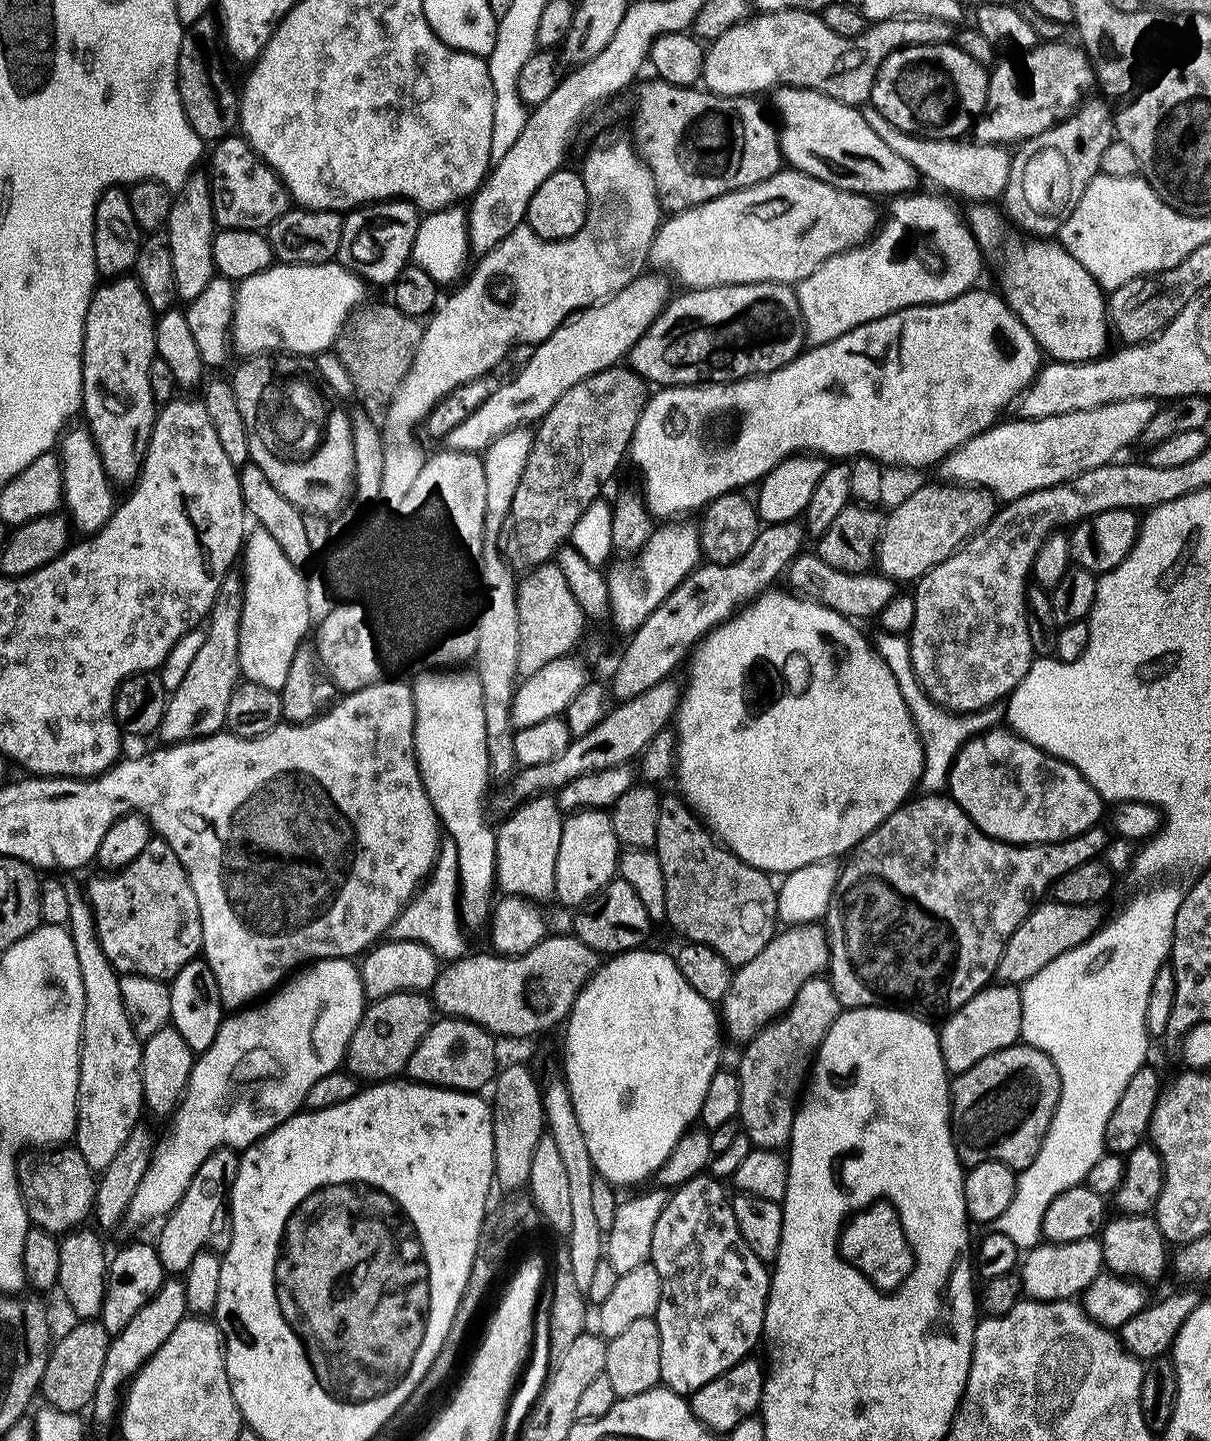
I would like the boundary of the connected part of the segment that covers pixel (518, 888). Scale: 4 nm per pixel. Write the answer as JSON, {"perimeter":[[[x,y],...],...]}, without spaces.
{"perimeter":[[[552,794],[532,796],[528,800],[519,801],[515,806],[517,808],[505,818],[504,825],[499,825],[499,827],[496,828],[496,884],[501,893],[510,896],[523,896],[525,900],[535,900],[537,902],[545,902],[544,900],[548,899],[551,901],[556,895],[556,887],[554,886],[554,865],[558,863],[558,845],[562,842],[562,826],[564,825],[565,813],[560,811],[559,799]]]}

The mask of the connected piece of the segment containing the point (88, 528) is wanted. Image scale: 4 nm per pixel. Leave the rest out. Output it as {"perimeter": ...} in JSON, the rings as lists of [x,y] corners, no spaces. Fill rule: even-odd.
{"perimeter":[[[69,427],[58,441],[58,459],[64,473],[63,507],[70,517],[70,524],[80,534],[91,534],[102,527],[112,517],[118,503],[118,496],[112,493],[113,481],[108,471],[102,466],[100,452],[92,441],[92,433],[87,427]],[[112,483],[112,484],[111,484]]]}

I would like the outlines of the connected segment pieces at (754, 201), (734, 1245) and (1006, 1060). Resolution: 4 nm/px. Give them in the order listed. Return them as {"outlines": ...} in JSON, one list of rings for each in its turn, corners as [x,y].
{"outlines":[[[[781,170],[749,188],[671,213],[656,230],[648,264],[688,290],[758,282],[795,286],[831,256],[859,248],[875,233],[882,220],[876,204],[861,192],[835,188],[804,172]]],[[[701,1174],[690,1178],[690,1182],[681,1184],[669,1195],[662,1214],[658,1214],[658,1222],[654,1222],[654,1238],[650,1238],[650,1262],[654,1270],[658,1270],[658,1279],[662,1281],[662,1298],[658,1302],[658,1310],[654,1317],[658,1326],[658,1338],[662,1338],[662,1362],[660,1363],[660,1384],[669,1388],[672,1392],[691,1394],[697,1392],[706,1382],[717,1380],[718,1377],[730,1366],[734,1366],[740,1360],[753,1355],[752,1347],[761,1343],[764,1334],[764,1319],[766,1318],[766,1302],[770,1294],[772,1277],[769,1265],[763,1264],[746,1246],[746,1238],[742,1238],[742,1230],[738,1230],[738,1218],[734,1218],[732,1201],[729,1193],[724,1193],[725,1185],[711,1174]]],[[[1017,1042],[998,1050],[982,1062],[974,1062],[970,1070],[959,1073],[951,1081],[952,1141],[961,1164],[971,1166],[987,1160],[1002,1162],[1014,1170],[1023,1170],[1038,1158],[1046,1130],[1054,1118],[1054,1110],[1060,1101],[1060,1075],[1054,1062],[1042,1050]]]]}

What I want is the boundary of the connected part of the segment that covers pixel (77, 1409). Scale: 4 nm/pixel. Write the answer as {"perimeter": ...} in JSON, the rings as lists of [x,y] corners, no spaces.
{"perimeter":[[[99,1319],[81,1320],[64,1337],[51,1345],[46,1370],[42,1374],[39,1395],[50,1408],[63,1412],[83,1413],[91,1405],[98,1390],[98,1378],[102,1378],[102,1366],[106,1366],[106,1350],[110,1343],[108,1331]]]}

